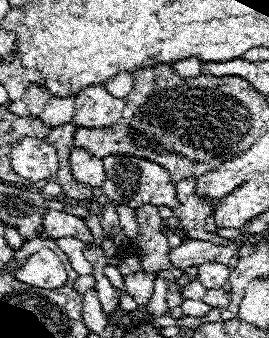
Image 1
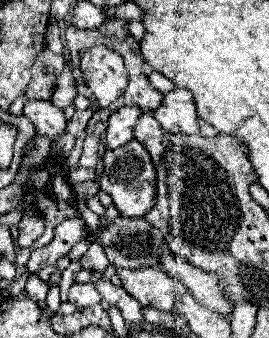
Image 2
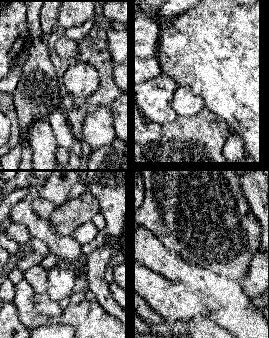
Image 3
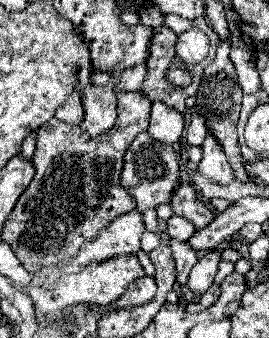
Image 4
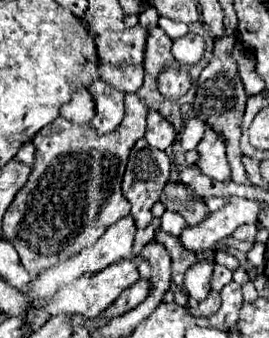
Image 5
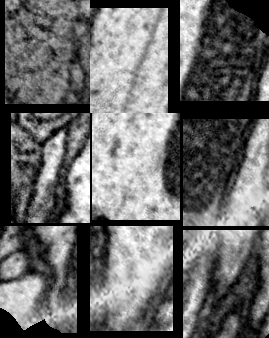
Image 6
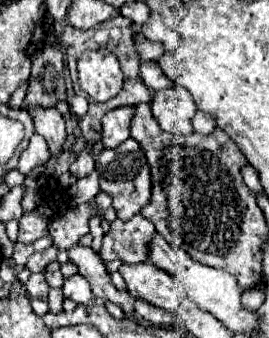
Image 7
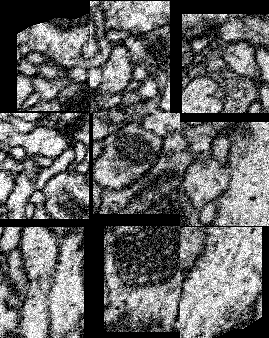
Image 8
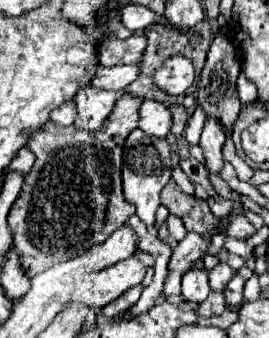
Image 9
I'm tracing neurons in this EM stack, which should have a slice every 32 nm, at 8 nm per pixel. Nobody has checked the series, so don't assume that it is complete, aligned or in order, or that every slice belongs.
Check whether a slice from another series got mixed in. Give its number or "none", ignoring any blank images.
6

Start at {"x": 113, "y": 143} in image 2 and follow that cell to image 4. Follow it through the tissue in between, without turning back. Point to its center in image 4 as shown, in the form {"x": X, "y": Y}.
{"x": 167, "y": 126}

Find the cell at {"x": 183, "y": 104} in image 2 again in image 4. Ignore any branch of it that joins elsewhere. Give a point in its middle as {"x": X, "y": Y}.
{"x": 98, "y": 108}

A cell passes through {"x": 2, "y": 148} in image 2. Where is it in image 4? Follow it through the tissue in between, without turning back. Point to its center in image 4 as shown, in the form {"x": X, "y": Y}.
{"x": 263, "y": 131}

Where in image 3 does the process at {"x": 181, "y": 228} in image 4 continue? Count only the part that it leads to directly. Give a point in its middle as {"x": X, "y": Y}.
{"x": 84, "y": 234}

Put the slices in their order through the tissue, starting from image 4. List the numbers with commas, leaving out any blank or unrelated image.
4, 5, 3, 9, 1, 7, 8, 2

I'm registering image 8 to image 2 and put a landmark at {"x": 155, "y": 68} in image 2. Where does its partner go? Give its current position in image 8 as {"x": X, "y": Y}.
{"x": 230, "y": 140}

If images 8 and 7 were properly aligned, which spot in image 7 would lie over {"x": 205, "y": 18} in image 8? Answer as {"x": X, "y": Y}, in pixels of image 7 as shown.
{"x": 33, "y": 22}

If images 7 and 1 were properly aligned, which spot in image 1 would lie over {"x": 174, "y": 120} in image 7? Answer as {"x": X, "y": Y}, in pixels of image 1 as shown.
{"x": 108, "y": 111}

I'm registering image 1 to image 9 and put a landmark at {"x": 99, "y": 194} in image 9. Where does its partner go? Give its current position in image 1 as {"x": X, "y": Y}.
{"x": 172, "y": 144}

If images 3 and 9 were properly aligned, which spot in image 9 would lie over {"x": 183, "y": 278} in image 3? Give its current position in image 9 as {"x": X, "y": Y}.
{"x": 87, "y": 267}

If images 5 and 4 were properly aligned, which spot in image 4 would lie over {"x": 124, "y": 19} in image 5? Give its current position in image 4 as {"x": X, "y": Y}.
{"x": 121, "y": 19}

